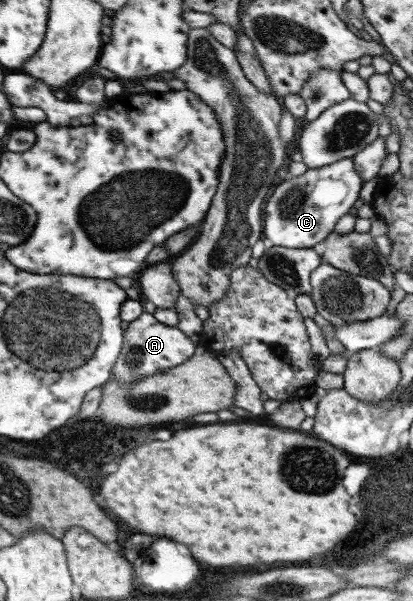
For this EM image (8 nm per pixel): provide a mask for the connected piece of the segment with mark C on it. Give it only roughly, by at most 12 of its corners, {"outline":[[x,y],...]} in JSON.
{"outline":[[352,157],[276,186],[262,238],[316,249],[362,185]]}

